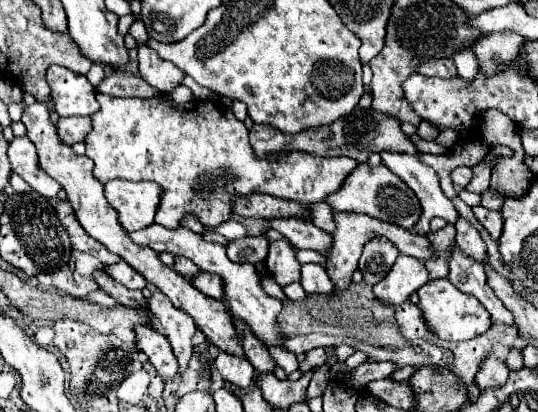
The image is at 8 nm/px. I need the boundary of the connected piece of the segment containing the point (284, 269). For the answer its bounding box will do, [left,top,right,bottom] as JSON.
[266,241,300,287]

